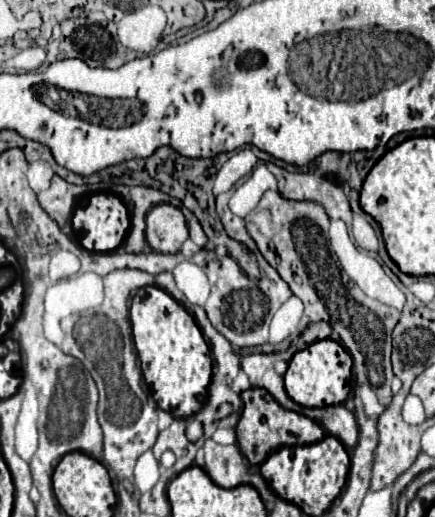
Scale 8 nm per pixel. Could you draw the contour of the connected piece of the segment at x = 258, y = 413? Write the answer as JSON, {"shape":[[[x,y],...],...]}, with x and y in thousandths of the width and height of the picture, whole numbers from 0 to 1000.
{"shape":[[[584,749],[552,764],[561,776],[561,791],[556,791],[556,807],[543,822],[547,861],[552,861],[556,880],[579,899],[602,899],[625,880],[625,872],[639,872],[644,865],[726,857],[745,845],[745,830],[736,826],[736,818],[726,818],[722,810],[708,810],[703,803],[690,803],[680,795],[653,791],[616,756]]]}

